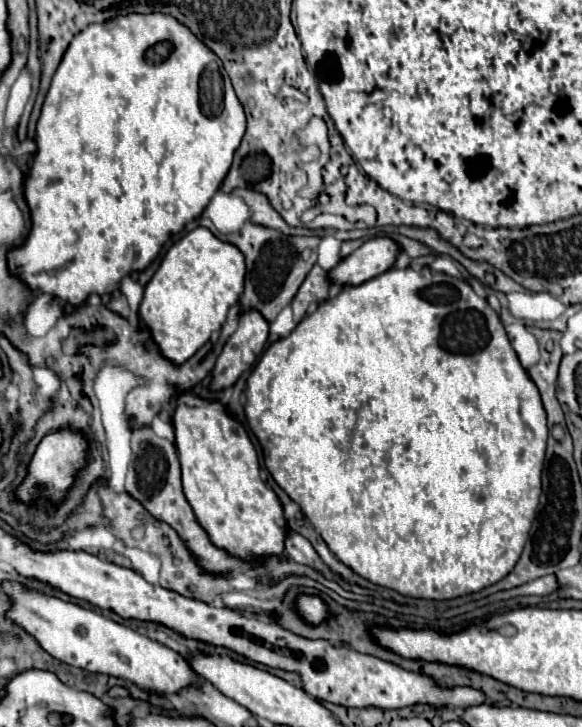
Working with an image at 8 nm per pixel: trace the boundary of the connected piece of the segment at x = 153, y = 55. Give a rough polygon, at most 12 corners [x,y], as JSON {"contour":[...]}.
{"contour":[[168,13],[74,35],[10,271],[80,305],[204,211],[246,131]]}

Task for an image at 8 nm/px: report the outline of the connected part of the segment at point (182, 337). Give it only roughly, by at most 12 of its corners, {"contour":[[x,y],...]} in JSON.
{"contour":[[206,227],[168,249],[140,319],[184,363],[240,299],[242,251]]}

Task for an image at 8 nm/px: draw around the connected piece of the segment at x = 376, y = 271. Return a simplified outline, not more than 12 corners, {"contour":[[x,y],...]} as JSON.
{"contour":[[374,237],[344,257],[332,283],[364,283],[390,269],[400,245]]}

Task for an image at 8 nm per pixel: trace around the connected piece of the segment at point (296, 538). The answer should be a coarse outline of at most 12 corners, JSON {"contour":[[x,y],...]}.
{"contour":[[288,529],[284,555],[314,567],[318,553],[298,531]]}

